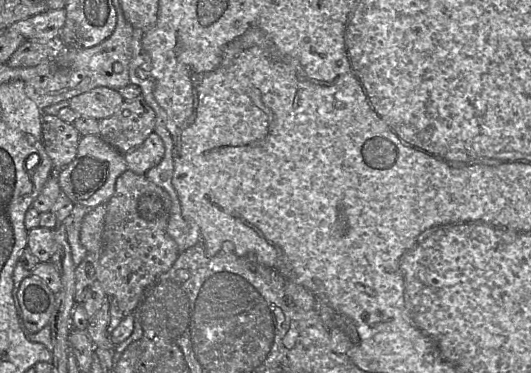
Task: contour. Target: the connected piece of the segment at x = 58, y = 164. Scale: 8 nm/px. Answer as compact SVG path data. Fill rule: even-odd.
M43 114L41 125L45 151L58 172L75 159L81 135L57 115Z

